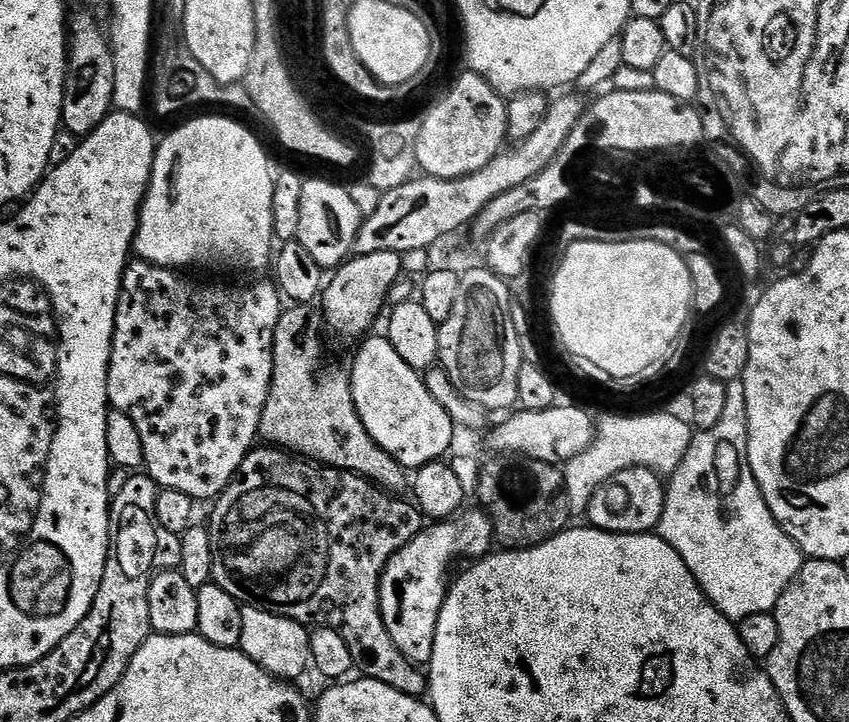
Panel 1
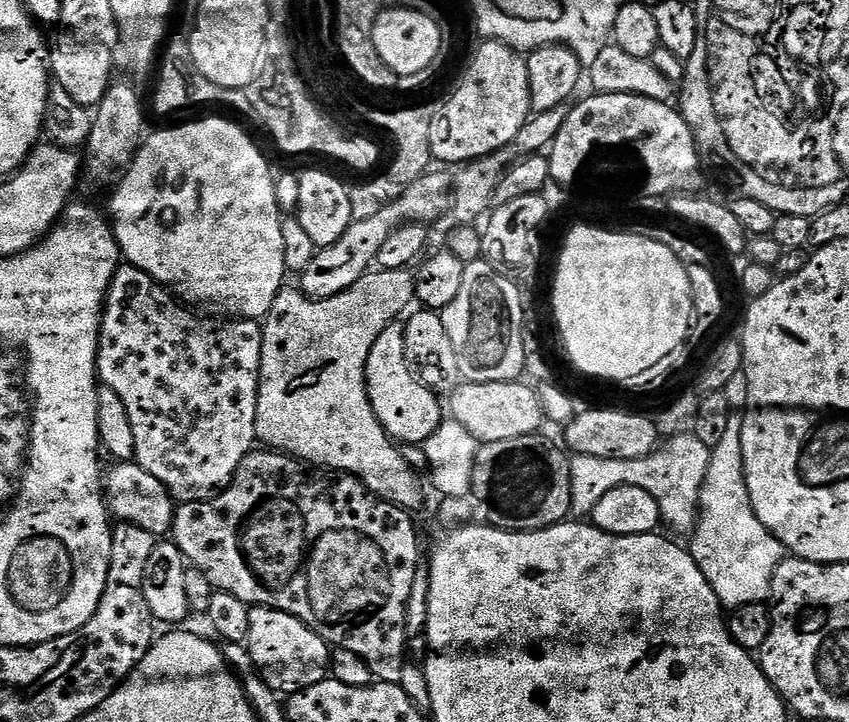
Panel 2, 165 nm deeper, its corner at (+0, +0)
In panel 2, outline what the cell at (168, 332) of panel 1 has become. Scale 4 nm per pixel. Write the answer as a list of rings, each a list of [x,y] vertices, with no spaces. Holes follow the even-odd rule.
[[[121,266],[116,270],[116,277],[108,288],[104,321],[100,324],[100,353],[96,356],[96,371],[98,380],[103,387],[114,390],[118,398],[122,398],[126,406],[126,414],[130,414],[130,426],[134,426],[136,442],[135,463],[142,465],[162,486],[168,488],[168,493],[180,502],[195,502],[211,500],[220,492],[225,492],[232,484],[234,474],[249,452],[253,451],[256,439],[256,415],[258,414],[258,394],[260,393],[260,363],[262,362],[262,338],[264,329],[255,320],[239,318],[220,318],[224,320],[203,320],[195,316],[191,307],[185,306],[169,289],[154,278],[150,278],[142,270],[131,266]]]

